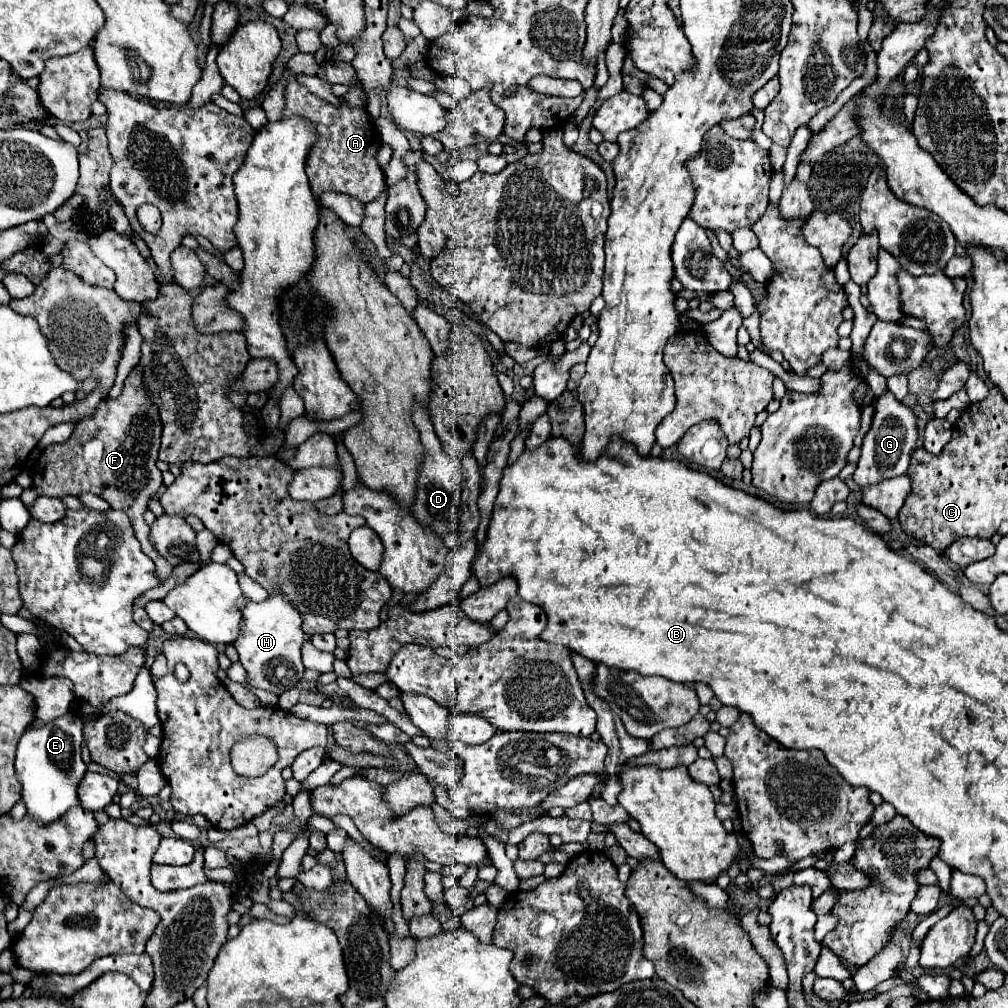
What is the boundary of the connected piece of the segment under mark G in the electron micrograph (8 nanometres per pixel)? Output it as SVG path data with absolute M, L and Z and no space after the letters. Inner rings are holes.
M889 391L883 397L879 397L873 405L875 405L875 417L873 417L869 433L865 435L863 453L861 453L857 471L853 473L853 481L859 487L903 475L909 467L911 451L917 447L917 425L915 425L915 415L911 409L899 403Z

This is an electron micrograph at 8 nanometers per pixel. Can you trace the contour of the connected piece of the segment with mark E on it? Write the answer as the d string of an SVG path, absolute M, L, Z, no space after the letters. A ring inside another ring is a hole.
M67 713L51 723L35 725L31 723L17 743L15 769L23 785L21 799L27 805L27 813L41 823L51 823L65 815L69 807L79 805L75 797L75 787L83 779L85 763L81 759L81 741L83 741L83 723L77 715Z

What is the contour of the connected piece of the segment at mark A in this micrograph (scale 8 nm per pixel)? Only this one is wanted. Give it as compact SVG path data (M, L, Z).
M291 79L285 85L285 107L281 119L289 119L293 115L307 119L317 129L317 141L307 155L307 177L315 197L323 191L337 191L369 203L383 195L385 177L375 159L381 137L377 137L375 121L371 121L373 117L365 107L351 107L345 99L341 99L341 105L333 105L309 93L305 85Z

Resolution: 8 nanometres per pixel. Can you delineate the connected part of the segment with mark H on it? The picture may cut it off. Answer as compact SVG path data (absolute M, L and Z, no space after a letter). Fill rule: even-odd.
M269 595L263 603L247 603L243 607L241 633L235 639L233 647L239 653L239 663L247 671L247 683L257 689L273 691L281 695L287 689L293 689L305 673L301 663L301 645L307 635L301 629L301 617L295 607L287 603L285 595Z

